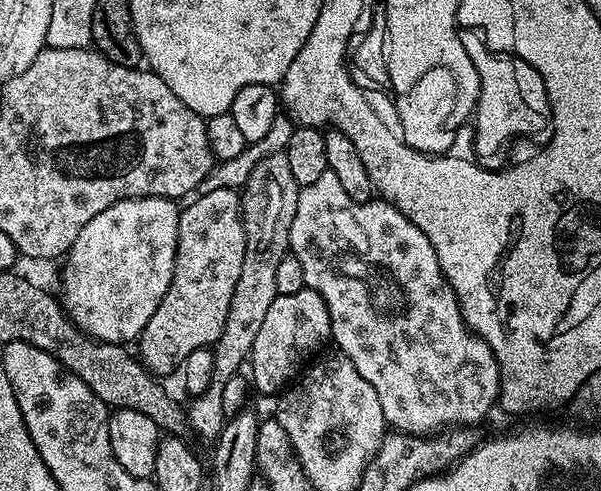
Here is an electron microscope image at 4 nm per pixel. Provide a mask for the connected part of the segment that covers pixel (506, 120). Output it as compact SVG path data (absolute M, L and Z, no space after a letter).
M460 30L461 45L465 45L465 53L469 53L469 61L473 61L473 69L477 69L479 78L479 100L475 102L473 124L475 123L475 155L480 164L487 165L495 159L514 139L522 135L542 136L548 130L541 125L541 117L525 107L519 97L513 67L507 65L508 56L496 53L487 45L486 39L478 31Z

